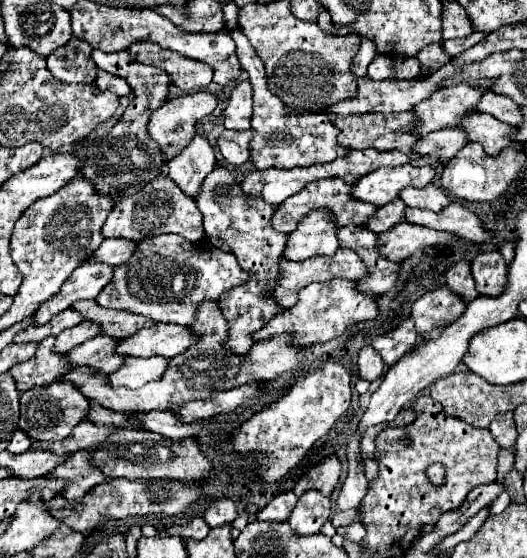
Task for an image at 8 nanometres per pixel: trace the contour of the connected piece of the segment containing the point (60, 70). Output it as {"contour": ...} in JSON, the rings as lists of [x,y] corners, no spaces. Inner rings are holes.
{"contour":[[[72,37],[64,47],[56,49],[46,61],[48,71],[62,83],[94,83],[96,65],[90,57],[92,47],[86,41]]]}

